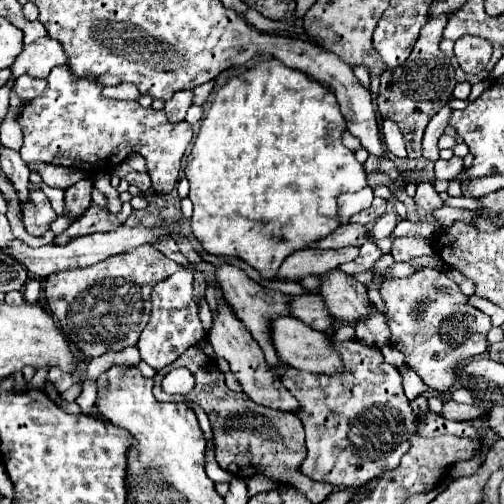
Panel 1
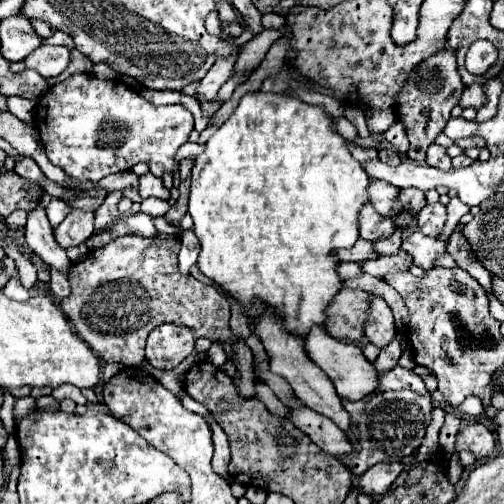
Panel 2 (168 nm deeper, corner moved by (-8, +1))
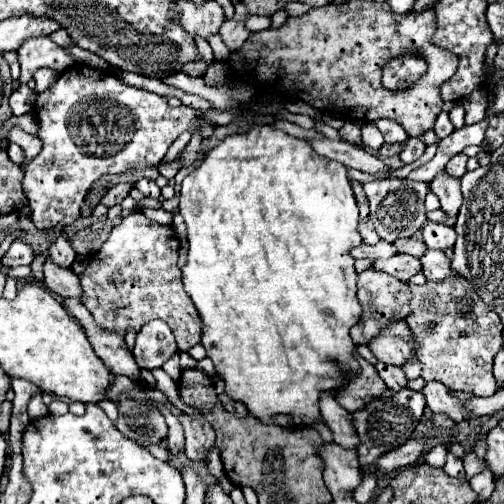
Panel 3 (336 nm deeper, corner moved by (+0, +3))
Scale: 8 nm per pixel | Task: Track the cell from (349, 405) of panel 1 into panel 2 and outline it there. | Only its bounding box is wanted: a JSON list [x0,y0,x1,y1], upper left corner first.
[342,366,434,476]

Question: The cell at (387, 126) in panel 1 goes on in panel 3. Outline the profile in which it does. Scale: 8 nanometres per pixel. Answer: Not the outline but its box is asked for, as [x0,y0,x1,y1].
[374,120,408,144]

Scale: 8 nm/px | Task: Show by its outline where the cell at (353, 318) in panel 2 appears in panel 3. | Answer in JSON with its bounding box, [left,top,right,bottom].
[350,270,410,344]

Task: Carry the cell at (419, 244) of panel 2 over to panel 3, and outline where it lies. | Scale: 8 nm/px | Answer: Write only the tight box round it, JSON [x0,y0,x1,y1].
[420,248,454,280]

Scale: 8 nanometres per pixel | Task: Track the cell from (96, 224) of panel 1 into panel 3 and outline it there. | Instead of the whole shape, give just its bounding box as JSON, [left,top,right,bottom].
[102,184,132,206]

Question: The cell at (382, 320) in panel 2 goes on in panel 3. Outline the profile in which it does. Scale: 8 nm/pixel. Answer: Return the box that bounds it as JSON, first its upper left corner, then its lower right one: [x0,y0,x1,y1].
[366,320,416,366]

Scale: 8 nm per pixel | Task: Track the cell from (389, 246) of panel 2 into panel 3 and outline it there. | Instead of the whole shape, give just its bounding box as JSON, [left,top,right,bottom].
[394,238,426,256]

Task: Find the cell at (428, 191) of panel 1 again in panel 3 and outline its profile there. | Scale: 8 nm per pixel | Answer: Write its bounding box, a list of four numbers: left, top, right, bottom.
[422,222,456,250]

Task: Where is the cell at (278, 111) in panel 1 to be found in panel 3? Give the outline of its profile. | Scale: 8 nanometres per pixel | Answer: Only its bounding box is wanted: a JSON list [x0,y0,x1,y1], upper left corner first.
[180,126,362,424]

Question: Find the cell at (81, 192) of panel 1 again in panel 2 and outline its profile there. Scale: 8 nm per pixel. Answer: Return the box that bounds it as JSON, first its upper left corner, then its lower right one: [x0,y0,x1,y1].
[54,210,94,248]

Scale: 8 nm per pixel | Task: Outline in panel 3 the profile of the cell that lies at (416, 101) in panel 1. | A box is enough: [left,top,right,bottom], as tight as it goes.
[400,138,426,164]

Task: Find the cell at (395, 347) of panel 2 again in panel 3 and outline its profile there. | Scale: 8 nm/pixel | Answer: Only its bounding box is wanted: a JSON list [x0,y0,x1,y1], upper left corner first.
[376,362,408,390]

